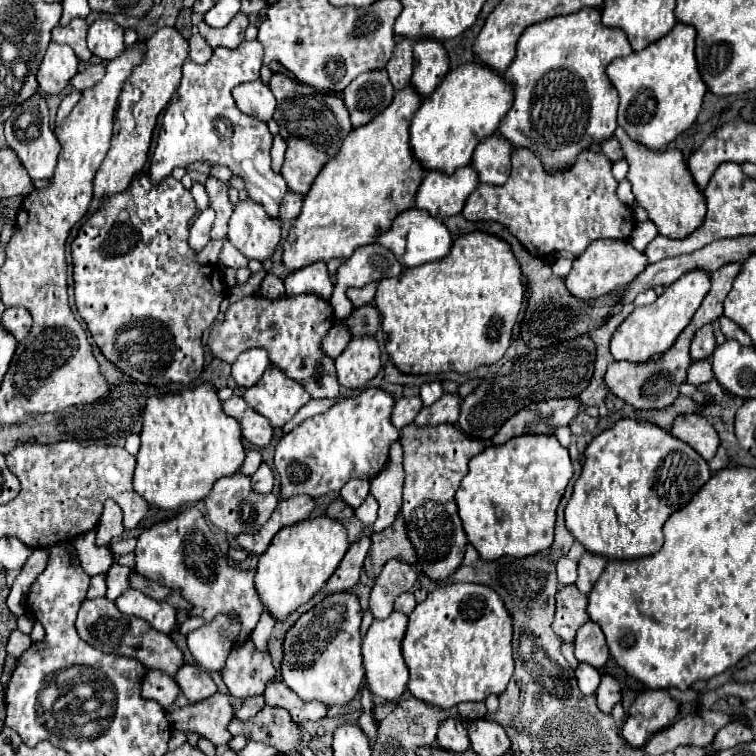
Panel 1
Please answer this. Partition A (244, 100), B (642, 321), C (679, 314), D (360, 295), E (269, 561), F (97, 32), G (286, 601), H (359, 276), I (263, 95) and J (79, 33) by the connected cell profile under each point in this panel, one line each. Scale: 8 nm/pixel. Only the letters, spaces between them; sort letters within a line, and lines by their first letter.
A I
B C
D
E G
F
H
J

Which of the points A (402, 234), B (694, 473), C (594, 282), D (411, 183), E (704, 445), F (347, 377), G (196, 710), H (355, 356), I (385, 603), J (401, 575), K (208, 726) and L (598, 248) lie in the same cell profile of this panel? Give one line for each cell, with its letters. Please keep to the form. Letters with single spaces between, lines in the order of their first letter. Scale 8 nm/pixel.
A
B
C L
D
E
F H
G K
I J

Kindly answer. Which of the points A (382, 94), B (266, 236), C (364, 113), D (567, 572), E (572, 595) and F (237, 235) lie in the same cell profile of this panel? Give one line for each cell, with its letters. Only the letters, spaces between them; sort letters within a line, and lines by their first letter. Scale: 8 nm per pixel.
A C
B F
D
E

